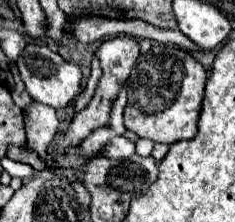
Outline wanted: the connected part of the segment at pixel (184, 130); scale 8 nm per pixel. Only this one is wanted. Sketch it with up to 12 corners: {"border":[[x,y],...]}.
{"border":[[174,45],[142,53],[126,81],[126,129],[194,137],[208,71]]}

